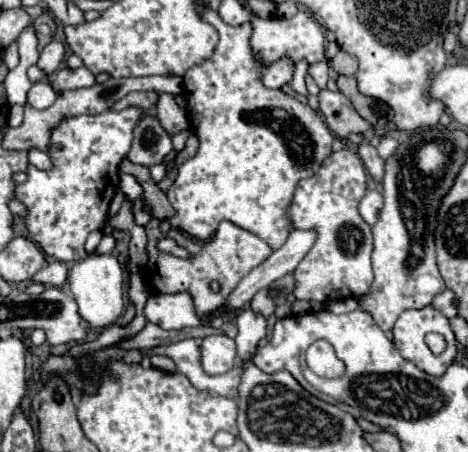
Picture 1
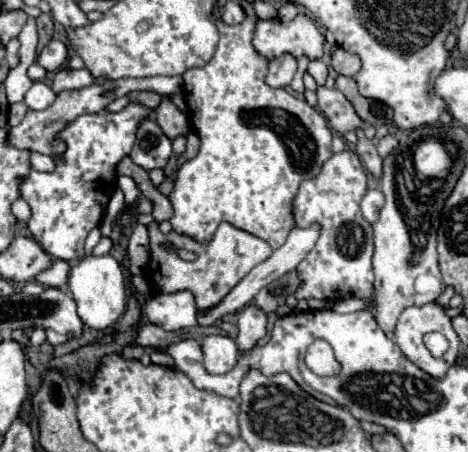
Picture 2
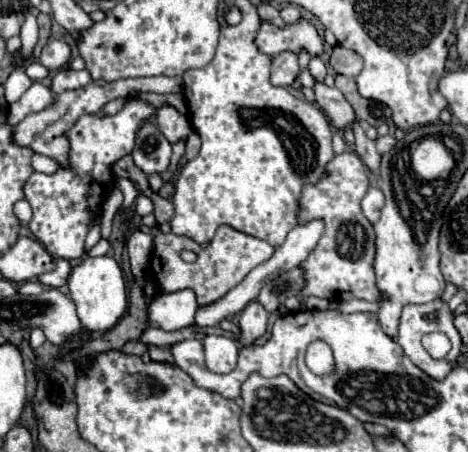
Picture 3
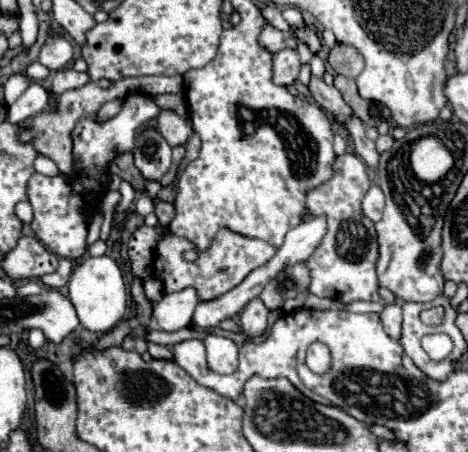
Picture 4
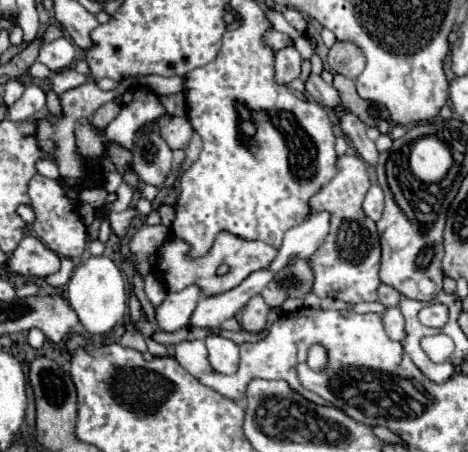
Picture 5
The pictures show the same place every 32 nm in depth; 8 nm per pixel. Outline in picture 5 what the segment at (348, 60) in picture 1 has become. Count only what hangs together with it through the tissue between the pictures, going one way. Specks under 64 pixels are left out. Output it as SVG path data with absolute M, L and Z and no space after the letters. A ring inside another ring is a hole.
M336 42L328 50L326 62L334 72L348 78L356 78L366 66L364 52L360 52L360 48L356 48L356 44L352 42Z

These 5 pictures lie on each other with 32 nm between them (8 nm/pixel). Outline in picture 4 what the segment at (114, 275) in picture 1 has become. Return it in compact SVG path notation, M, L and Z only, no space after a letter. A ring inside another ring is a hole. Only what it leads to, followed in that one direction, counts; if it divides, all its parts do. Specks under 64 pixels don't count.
M108 256L86 258L72 270L72 276L68 280L68 298L78 312L80 324L94 334L110 332L118 322L124 320L128 312L128 298L122 272L116 266L116 262Z

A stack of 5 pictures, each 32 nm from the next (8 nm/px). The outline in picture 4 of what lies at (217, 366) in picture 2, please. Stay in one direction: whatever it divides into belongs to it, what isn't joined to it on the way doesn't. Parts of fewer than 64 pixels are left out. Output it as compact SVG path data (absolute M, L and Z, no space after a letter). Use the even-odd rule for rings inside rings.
M208 334L206 340L208 366L218 374L232 374L238 368L238 346L224 336Z

